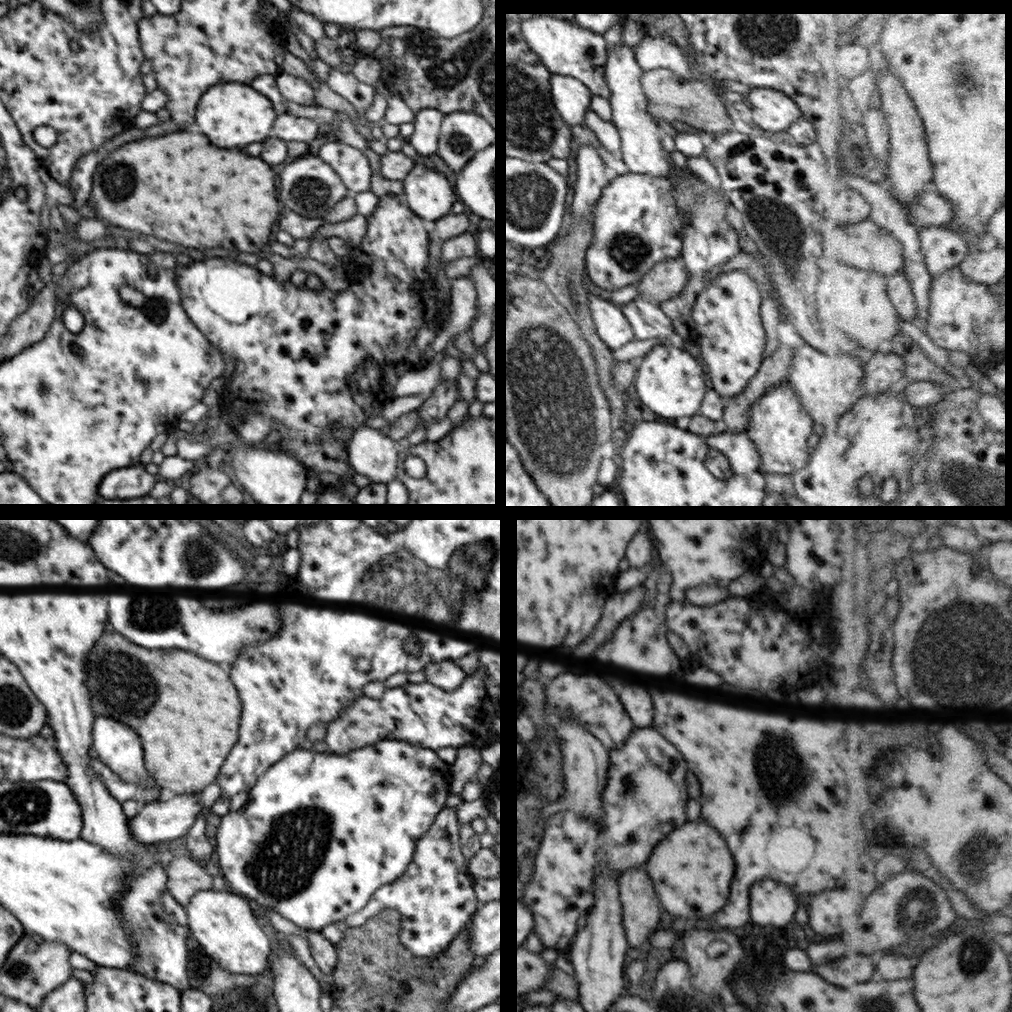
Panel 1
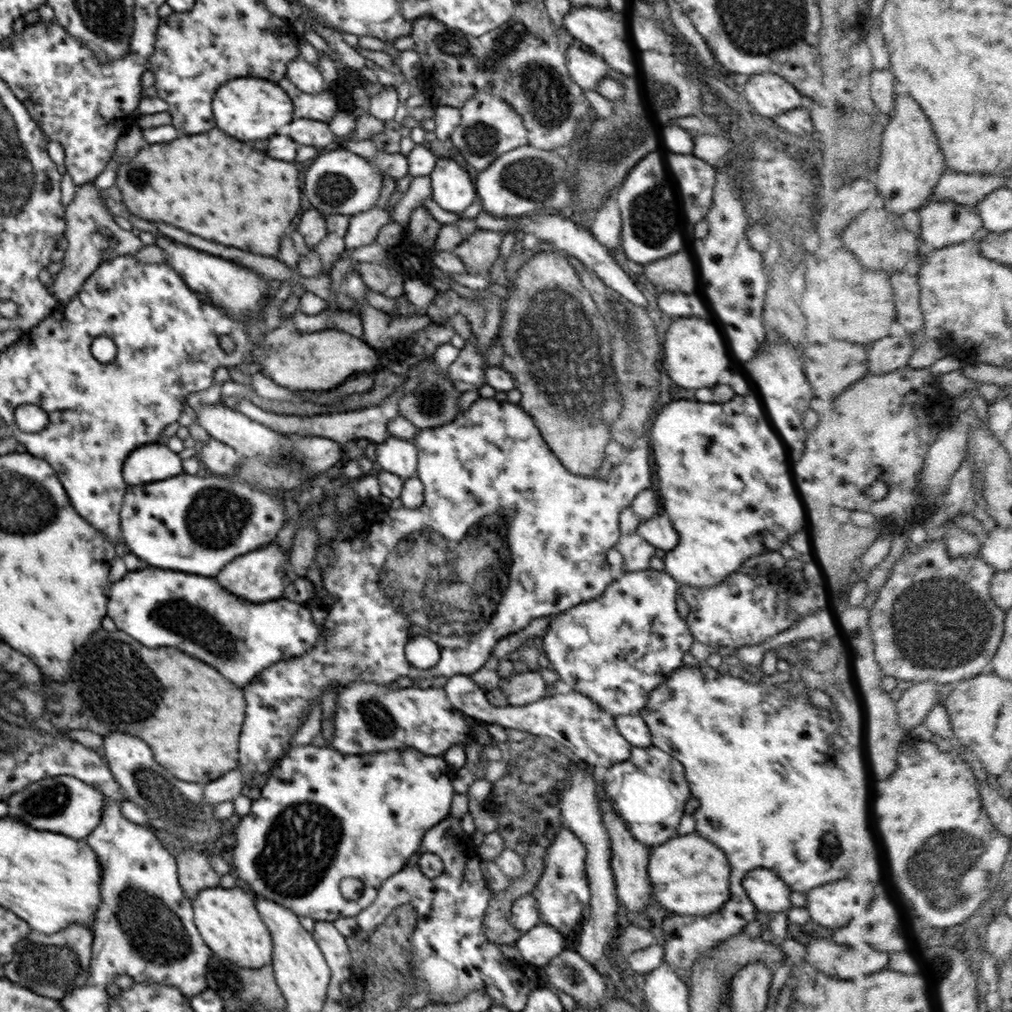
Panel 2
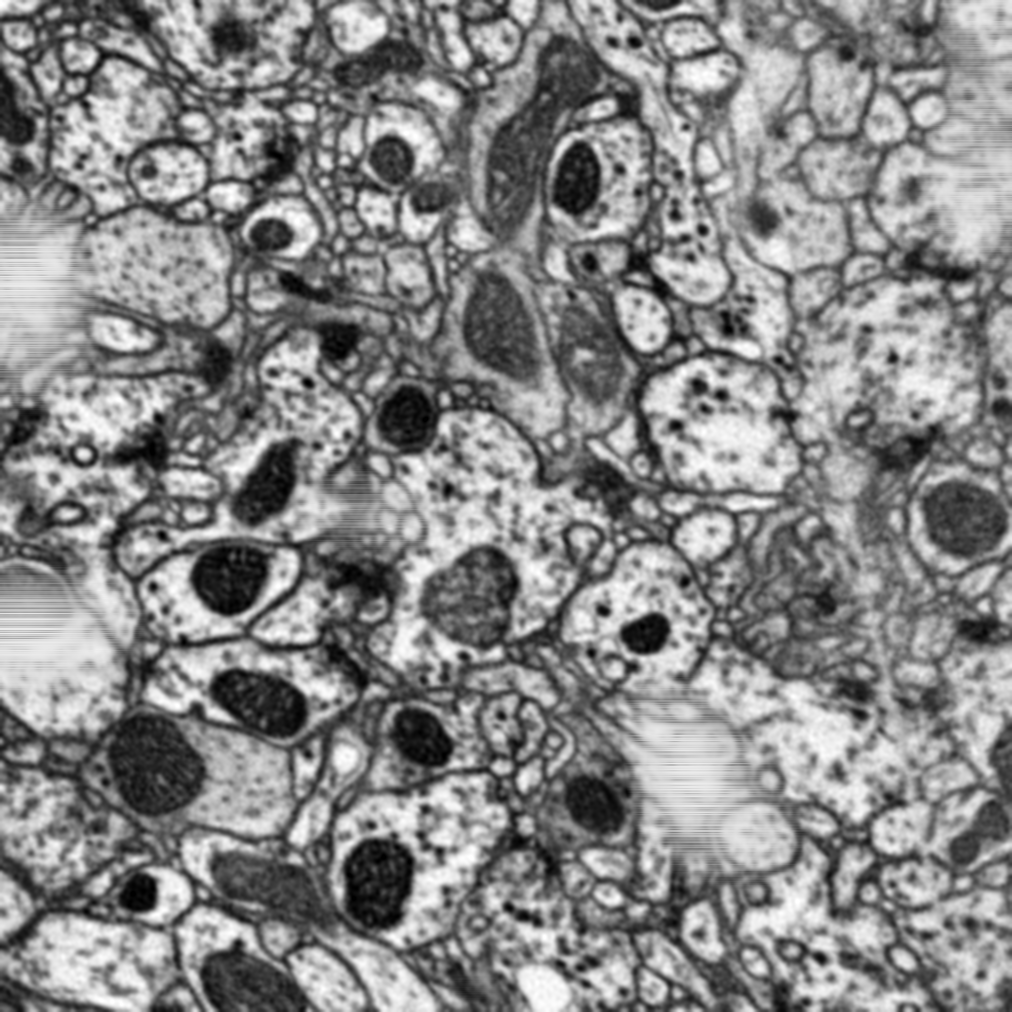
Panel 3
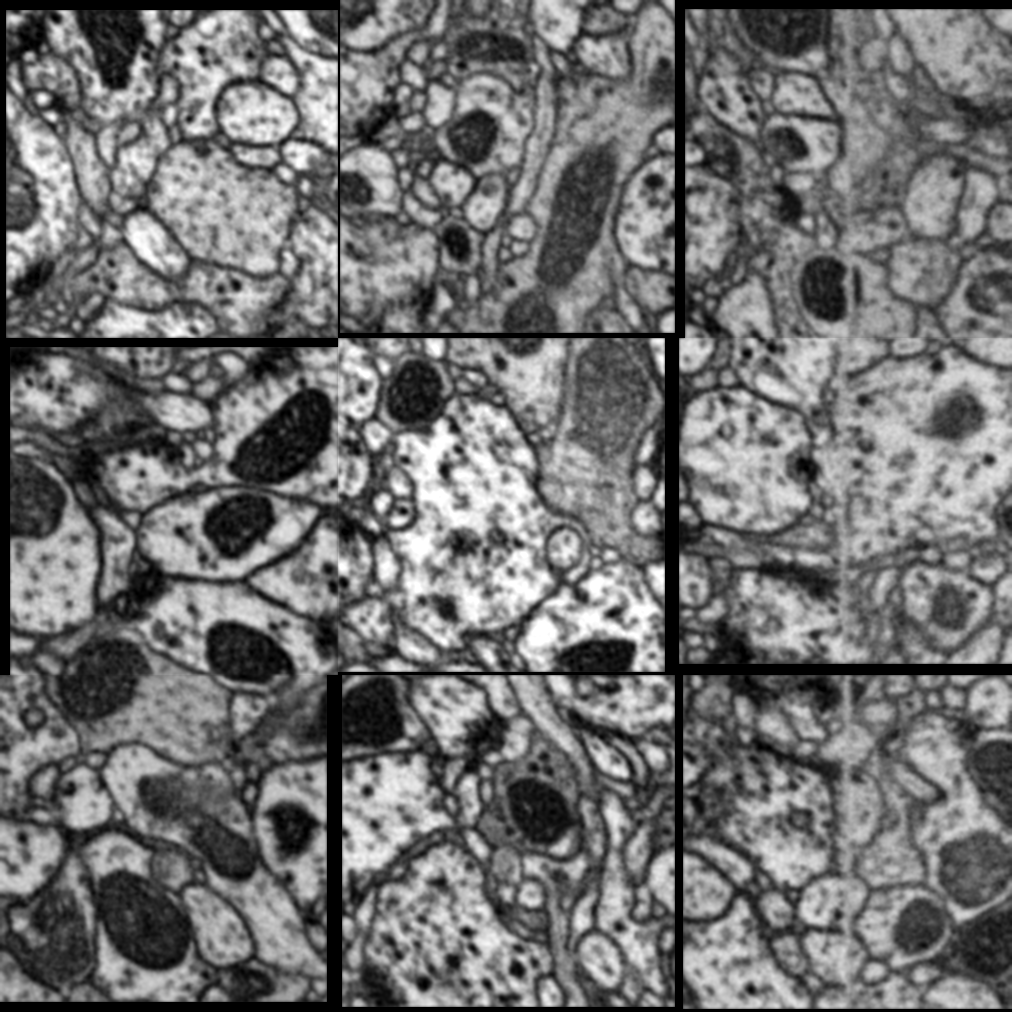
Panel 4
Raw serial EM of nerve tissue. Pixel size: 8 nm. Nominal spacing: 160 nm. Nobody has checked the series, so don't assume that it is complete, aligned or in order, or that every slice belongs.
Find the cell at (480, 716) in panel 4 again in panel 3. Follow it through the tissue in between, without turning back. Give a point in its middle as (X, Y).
(499, 720)

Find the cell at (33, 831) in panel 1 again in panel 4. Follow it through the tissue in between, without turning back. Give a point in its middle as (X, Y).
(84, 803)

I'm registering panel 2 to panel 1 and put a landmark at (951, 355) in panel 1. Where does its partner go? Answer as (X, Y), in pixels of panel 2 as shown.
(952, 340)

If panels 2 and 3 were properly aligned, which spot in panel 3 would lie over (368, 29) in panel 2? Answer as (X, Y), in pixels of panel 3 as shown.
(258, 76)

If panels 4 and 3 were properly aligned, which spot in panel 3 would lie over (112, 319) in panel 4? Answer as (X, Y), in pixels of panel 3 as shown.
(74, 401)

